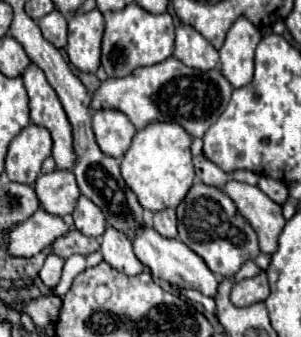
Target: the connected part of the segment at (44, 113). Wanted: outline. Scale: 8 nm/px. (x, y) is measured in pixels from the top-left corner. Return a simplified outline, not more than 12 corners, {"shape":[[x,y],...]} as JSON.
{"shape":[[36,64],[22,74],[30,118],[50,130],[58,168],[72,168],[72,126]]}

